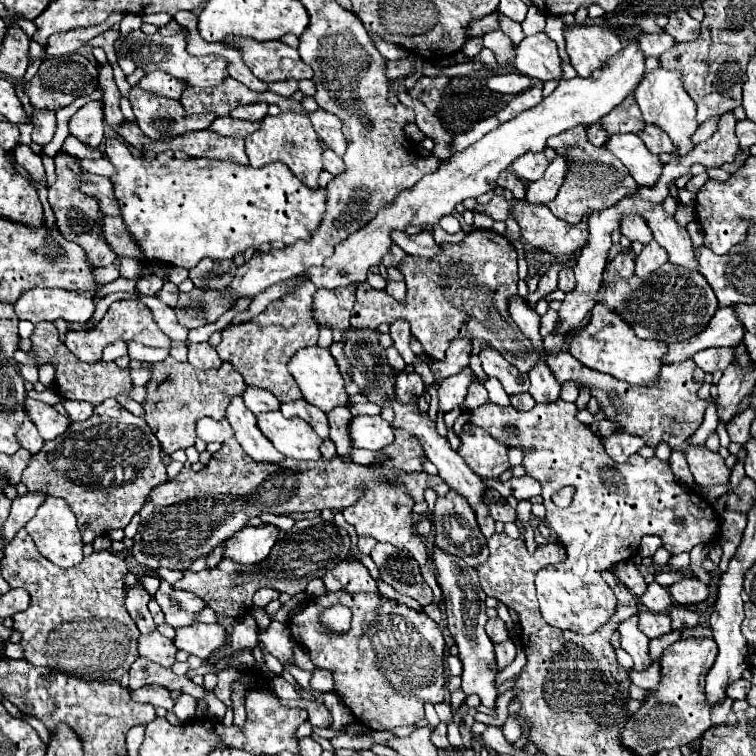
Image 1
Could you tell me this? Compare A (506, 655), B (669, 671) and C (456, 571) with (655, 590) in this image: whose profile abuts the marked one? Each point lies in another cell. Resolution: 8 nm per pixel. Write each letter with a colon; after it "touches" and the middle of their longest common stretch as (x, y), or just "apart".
A: apart
B: apart
C: apart

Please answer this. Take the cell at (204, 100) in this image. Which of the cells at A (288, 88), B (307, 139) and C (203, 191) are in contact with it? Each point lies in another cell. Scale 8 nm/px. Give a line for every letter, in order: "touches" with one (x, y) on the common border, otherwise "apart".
A: touches (279, 95)
B: touches (296, 110)
C: apart

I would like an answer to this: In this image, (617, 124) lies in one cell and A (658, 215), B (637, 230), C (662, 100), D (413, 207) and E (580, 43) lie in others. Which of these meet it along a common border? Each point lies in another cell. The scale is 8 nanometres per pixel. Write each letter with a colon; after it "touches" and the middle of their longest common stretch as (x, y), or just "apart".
A: apart
B: apart
C: touches (638, 108)
D: touches (616, 106)
E: apart

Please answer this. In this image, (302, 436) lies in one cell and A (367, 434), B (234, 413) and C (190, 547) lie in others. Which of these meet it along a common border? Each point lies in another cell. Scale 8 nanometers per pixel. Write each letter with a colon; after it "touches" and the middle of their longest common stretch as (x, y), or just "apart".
A: apart
B: touches (268, 438)
C: touches (303, 460)

